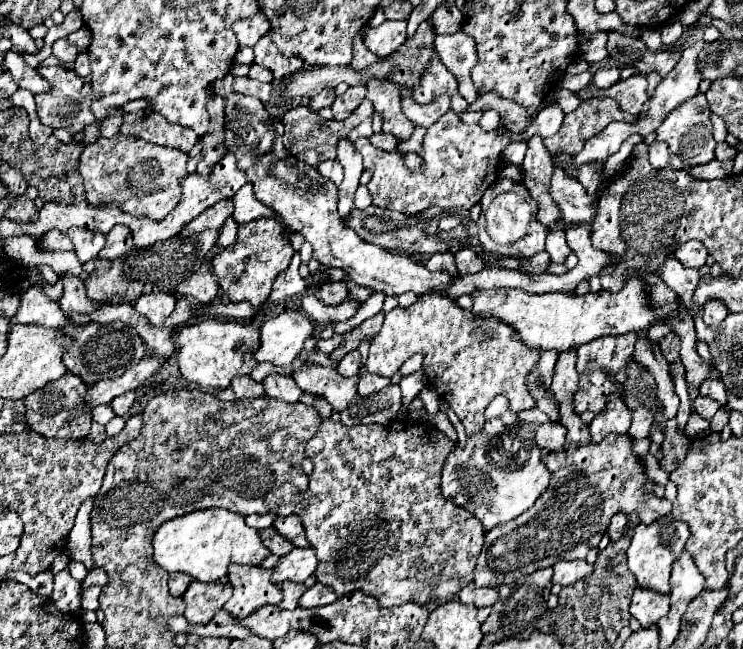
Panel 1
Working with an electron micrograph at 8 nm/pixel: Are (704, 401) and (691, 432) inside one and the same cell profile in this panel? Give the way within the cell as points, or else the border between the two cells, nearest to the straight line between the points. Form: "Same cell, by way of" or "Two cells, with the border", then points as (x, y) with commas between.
Two cells, with the border (693, 411), (696, 411), (698, 414), (700, 414), (702, 418), (705, 418), (706, 420), (710, 421)

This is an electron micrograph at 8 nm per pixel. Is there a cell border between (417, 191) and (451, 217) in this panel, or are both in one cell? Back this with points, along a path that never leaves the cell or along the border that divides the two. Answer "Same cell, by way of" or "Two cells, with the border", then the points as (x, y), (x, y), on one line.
Two cells, with the border (373, 205), (388, 210), (395, 210), (406, 216), (417, 216), (428, 208), (433, 207), (465, 208), (469, 210)

